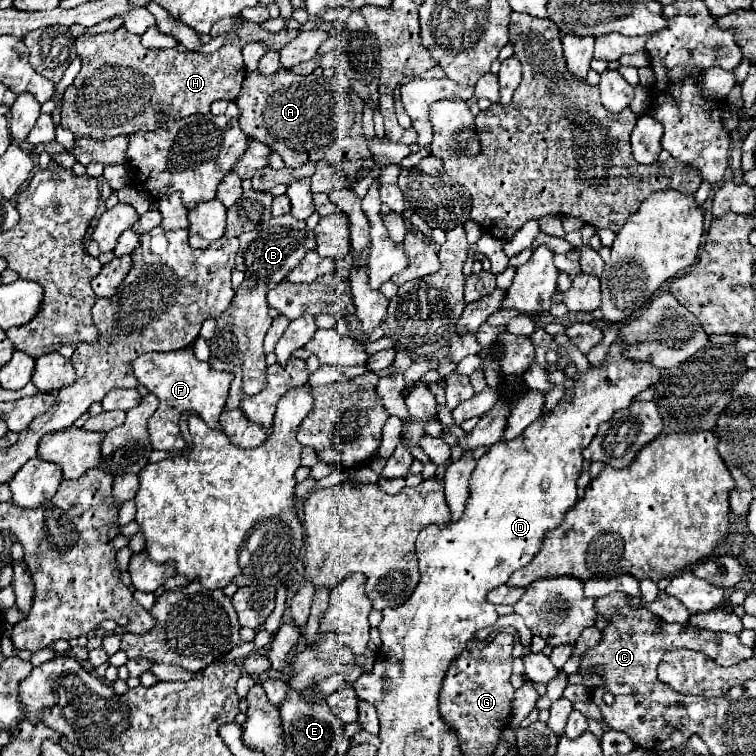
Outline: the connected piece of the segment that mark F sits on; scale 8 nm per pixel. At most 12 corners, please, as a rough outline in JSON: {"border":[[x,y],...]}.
{"border":[[192,348],[132,362],[160,404],[148,420],[154,450],[182,450],[178,418],[210,428],[228,400],[232,372]]}

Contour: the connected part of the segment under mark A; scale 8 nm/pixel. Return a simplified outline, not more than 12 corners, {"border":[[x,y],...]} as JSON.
{"border":[[246,72],[240,128],[290,168],[374,166],[348,82]]}

